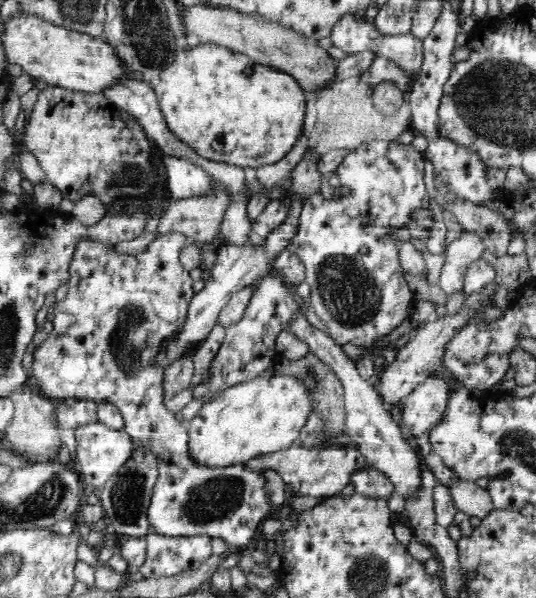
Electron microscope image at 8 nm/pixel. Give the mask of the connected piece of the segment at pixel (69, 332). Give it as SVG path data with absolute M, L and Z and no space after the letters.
M175 232L167 235L159 236L155 241L151 241L145 251L138 253L137 255L130 254L117 254L113 248L113 244L109 243L97 243L93 241L79 241L77 243L77 249L73 255L72 261L68 266L69 271L69 289L67 295L58 300L55 306L51 309L50 315L54 317L53 331L44 333L38 340L37 347L33 351L33 363L31 368L31 375L35 377L37 381L36 385L39 389L39 393L43 397L49 399L66 399L73 397L81 400L93 400L101 399L103 401L111 402L118 407L120 414L124 421L123 429L131 436L133 443L136 447L140 447L144 451L148 451L154 456L157 464L157 479L153 486L151 499L147 508L147 520L149 520L150 532L166 536L169 538L189 538L197 535L205 535L209 538L223 539L225 543L229 544L230 548L242 550L250 540L254 537L255 533L260 529L260 525L267 515L274 509L271 505L271 501L268 500L264 486L267 485L267 481L263 476L263 473L255 473L249 471L243 464L235 464L225 467L211 467L205 465L203 462L197 462L192 456L191 448L189 448L189 428L186 422L179 414L172 413L165 407L164 395L162 392L162 377L165 367L158 367L154 365L152 357L157 351L158 345L162 342L162 339L169 334L173 334L185 323L185 317L187 317L187 310L189 300L194 294L193 291L193 278L180 262L180 253L182 248L186 246L189 239L182 233Z

